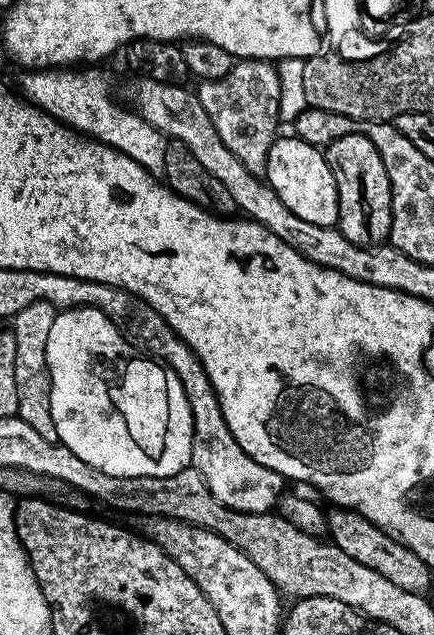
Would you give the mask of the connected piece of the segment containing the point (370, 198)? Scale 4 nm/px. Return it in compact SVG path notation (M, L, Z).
M362 133L339 135L330 145L324 146L325 162L335 175L335 191L339 195L339 215L336 228L351 243L372 247L390 240L393 231L393 192L383 167L383 155Z

